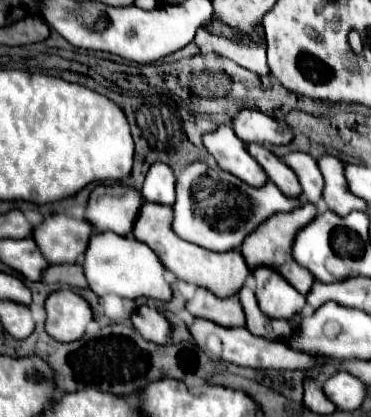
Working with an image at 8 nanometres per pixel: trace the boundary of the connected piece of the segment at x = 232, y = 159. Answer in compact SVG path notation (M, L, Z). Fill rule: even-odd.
M221 125L211 133L203 135L203 147L215 157L217 165L245 181L247 185L261 187L267 183L267 175L263 175L263 169L251 155L247 155L245 143L235 135L235 131L229 125Z

